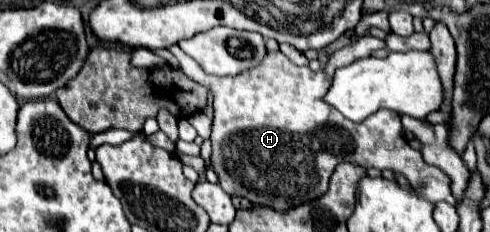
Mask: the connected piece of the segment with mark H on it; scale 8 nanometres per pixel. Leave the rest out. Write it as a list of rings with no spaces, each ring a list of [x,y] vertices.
[[[171,45],[169,51],[177,57],[185,75],[209,87],[213,93],[215,117],[213,117],[213,131],[211,131],[211,143],[213,143],[211,167],[219,177],[219,185],[231,197],[233,195],[251,197],[253,203],[267,205],[275,211],[289,211],[297,205],[311,203],[321,195],[325,195],[325,191],[329,189],[329,177],[333,169],[339,163],[347,161],[365,169],[375,167],[379,171],[383,169],[397,171],[405,175],[407,181],[415,189],[419,189],[421,195],[431,203],[439,203],[439,201],[445,201],[449,205],[457,203],[457,199],[451,193],[451,179],[441,169],[427,165],[421,159],[421,153],[411,149],[407,141],[401,137],[401,119],[397,113],[389,109],[381,109],[369,115],[365,121],[353,123],[323,101],[325,93],[331,87],[331,77],[325,73],[325,69],[311,71],[309,67],[297,67],[289,63],[285,55],[275,51],[275,53],[267,53],[265,59],[249,71],[243,71],[233,77],[215,77],[201,71],[201,67],[197,67],[197,63],[193,63],[193,59],[189,59],[179,49],[179,45]]]

